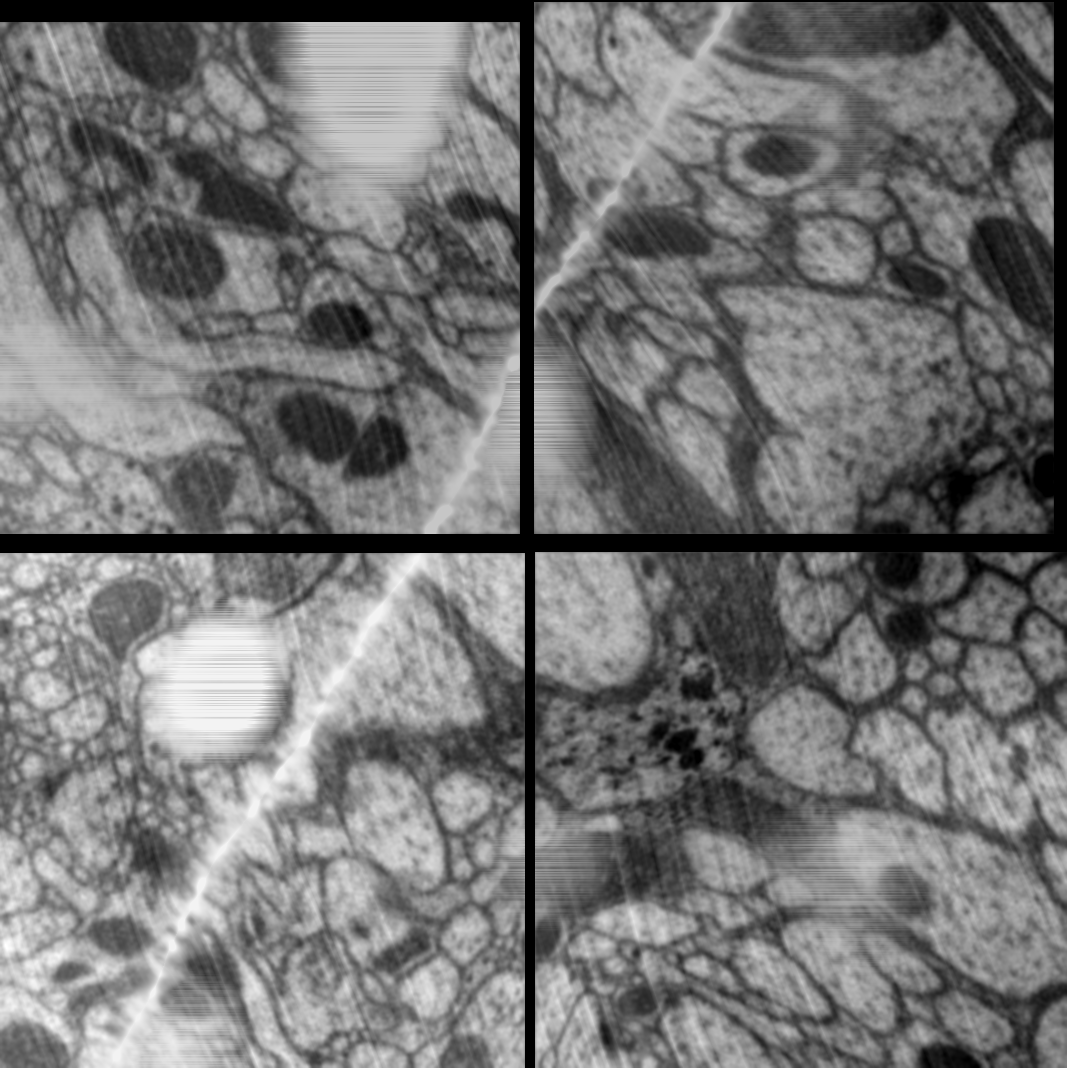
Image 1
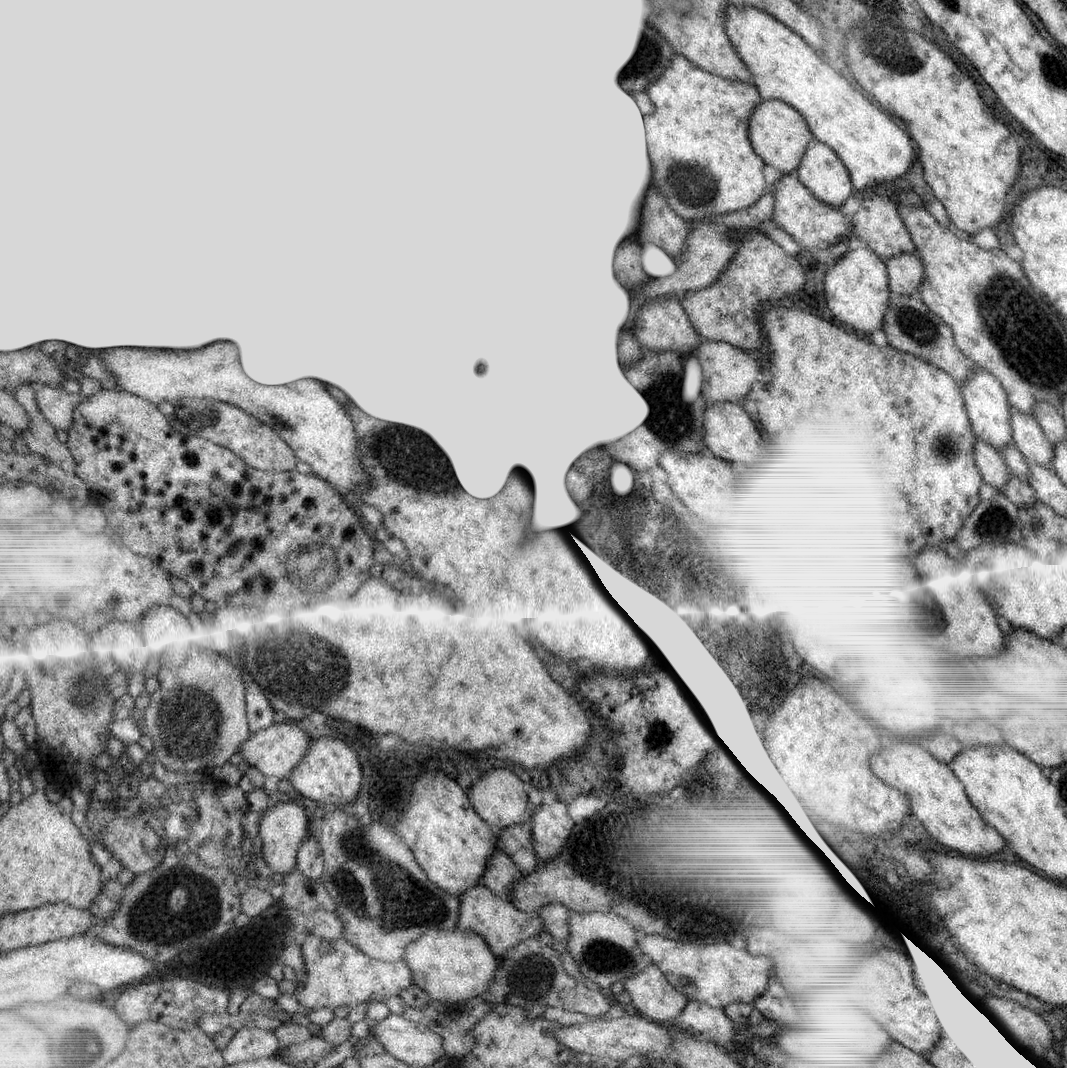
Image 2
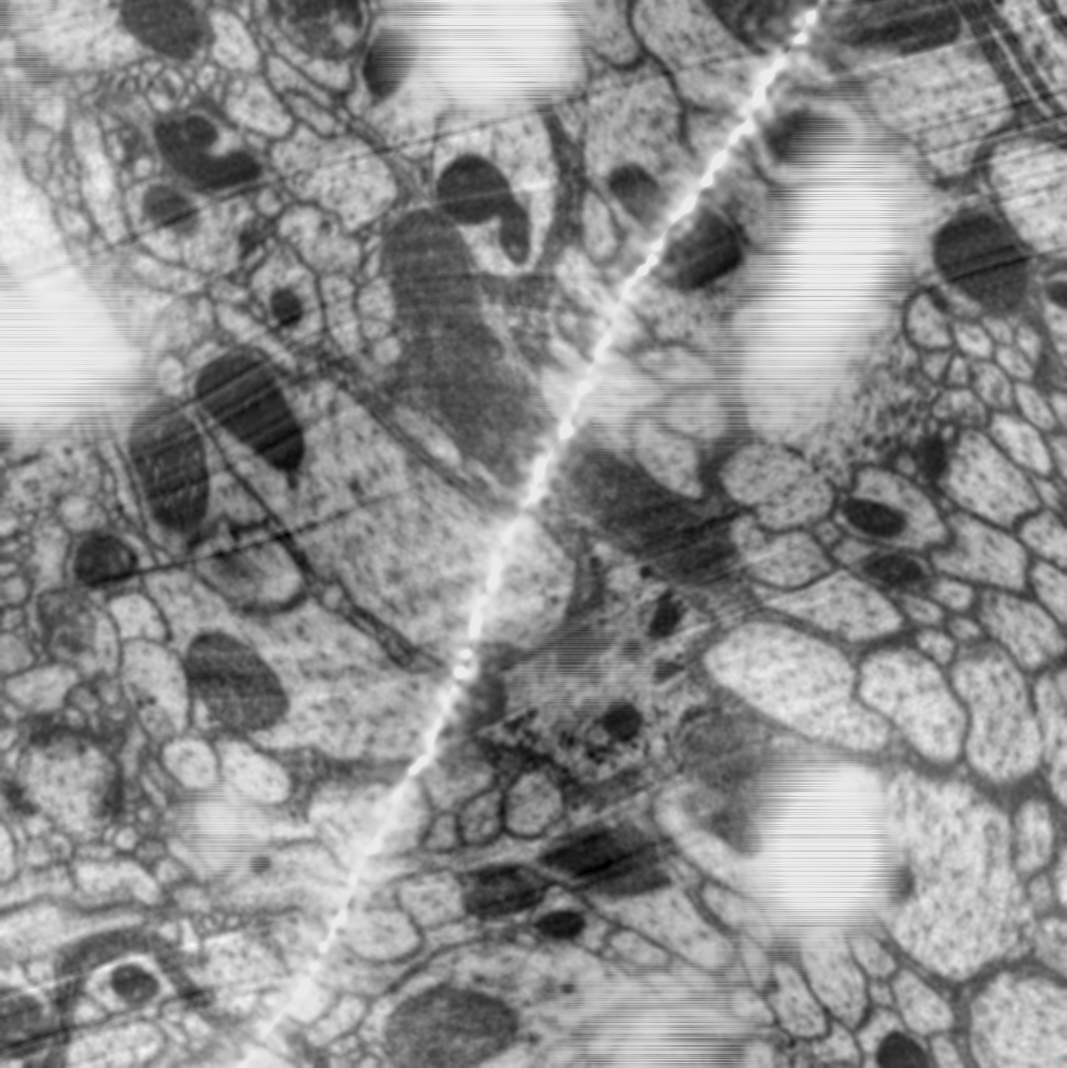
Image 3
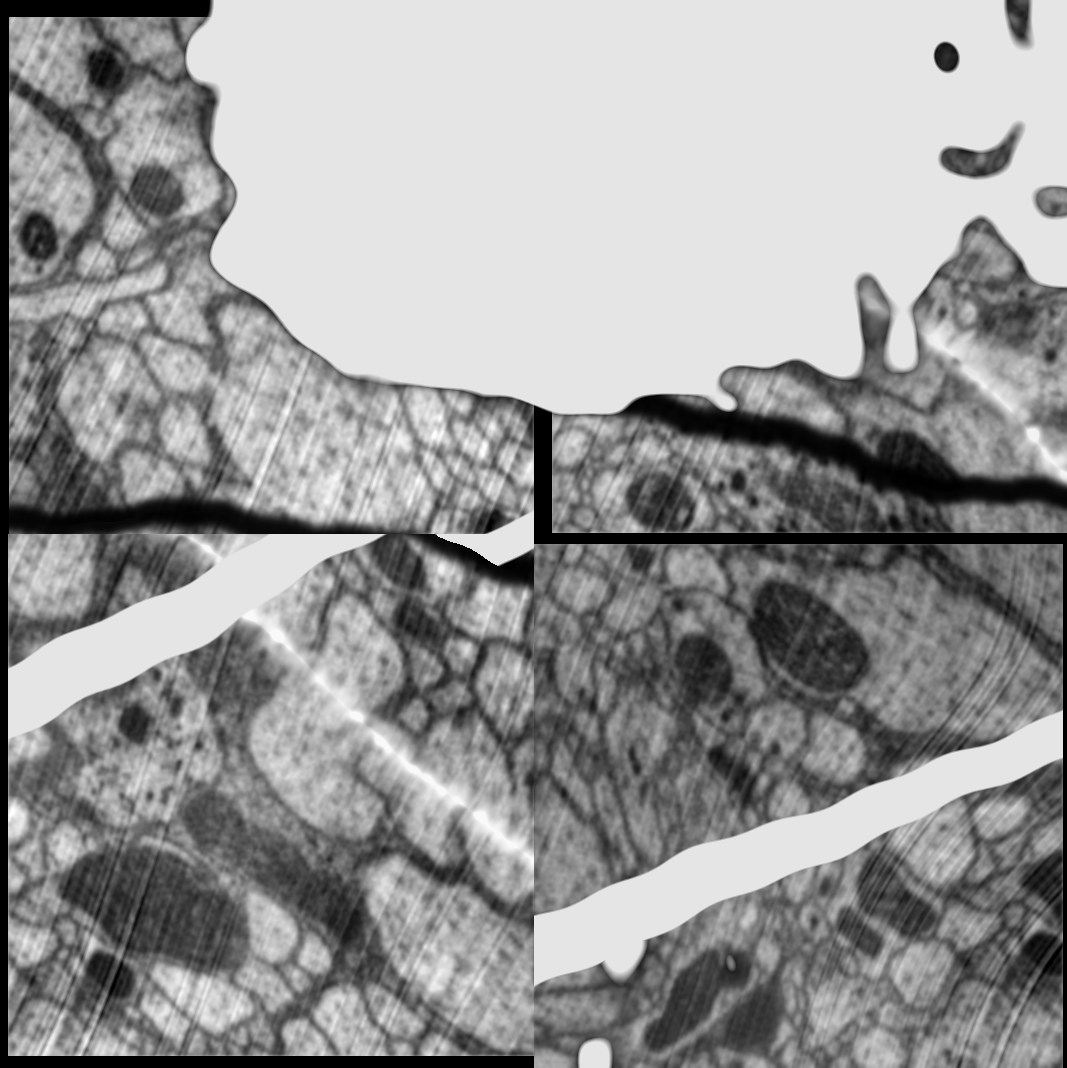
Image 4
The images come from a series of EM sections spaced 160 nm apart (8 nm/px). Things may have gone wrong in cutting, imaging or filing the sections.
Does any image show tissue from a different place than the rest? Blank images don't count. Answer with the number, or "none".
none

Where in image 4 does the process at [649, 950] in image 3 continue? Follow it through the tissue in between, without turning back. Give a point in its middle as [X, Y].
[167, 1022]

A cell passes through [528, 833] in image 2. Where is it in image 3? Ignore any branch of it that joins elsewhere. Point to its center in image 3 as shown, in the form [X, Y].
[483, 822]

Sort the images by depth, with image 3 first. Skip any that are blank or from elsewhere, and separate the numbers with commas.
3, 1, 4, 2

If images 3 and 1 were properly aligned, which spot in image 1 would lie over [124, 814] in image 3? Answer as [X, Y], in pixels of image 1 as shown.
[138, 846]

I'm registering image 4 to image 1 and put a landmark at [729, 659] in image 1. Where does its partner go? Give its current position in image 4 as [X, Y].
[164, 553]

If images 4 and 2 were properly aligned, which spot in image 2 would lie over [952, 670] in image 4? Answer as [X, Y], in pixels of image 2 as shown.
[426, 655]

